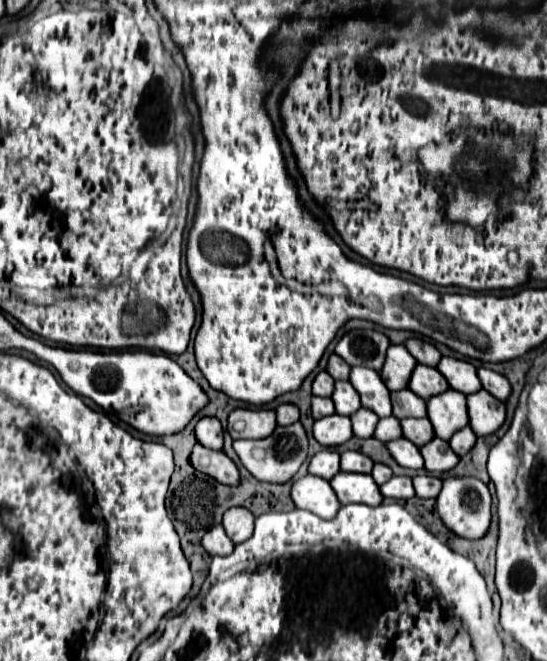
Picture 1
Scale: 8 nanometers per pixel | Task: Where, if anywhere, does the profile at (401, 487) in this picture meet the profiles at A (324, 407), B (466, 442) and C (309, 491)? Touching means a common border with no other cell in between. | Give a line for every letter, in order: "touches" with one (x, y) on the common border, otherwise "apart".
A: apart
B: apart
C: apart

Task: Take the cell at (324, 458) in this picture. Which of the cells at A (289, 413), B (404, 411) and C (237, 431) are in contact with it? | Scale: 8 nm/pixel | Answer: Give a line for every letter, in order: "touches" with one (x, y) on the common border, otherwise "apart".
A: apart
B: apart
C: apart

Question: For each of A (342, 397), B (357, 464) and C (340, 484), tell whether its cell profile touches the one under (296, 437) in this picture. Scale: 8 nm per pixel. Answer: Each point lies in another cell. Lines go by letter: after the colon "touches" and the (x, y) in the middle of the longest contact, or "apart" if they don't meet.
A: apart
B: apart
C: apart

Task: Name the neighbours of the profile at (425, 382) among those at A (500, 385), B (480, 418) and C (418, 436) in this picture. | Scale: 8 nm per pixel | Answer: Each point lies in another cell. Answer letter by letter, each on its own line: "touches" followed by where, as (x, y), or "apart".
A: apart
B: apart
C: apart

